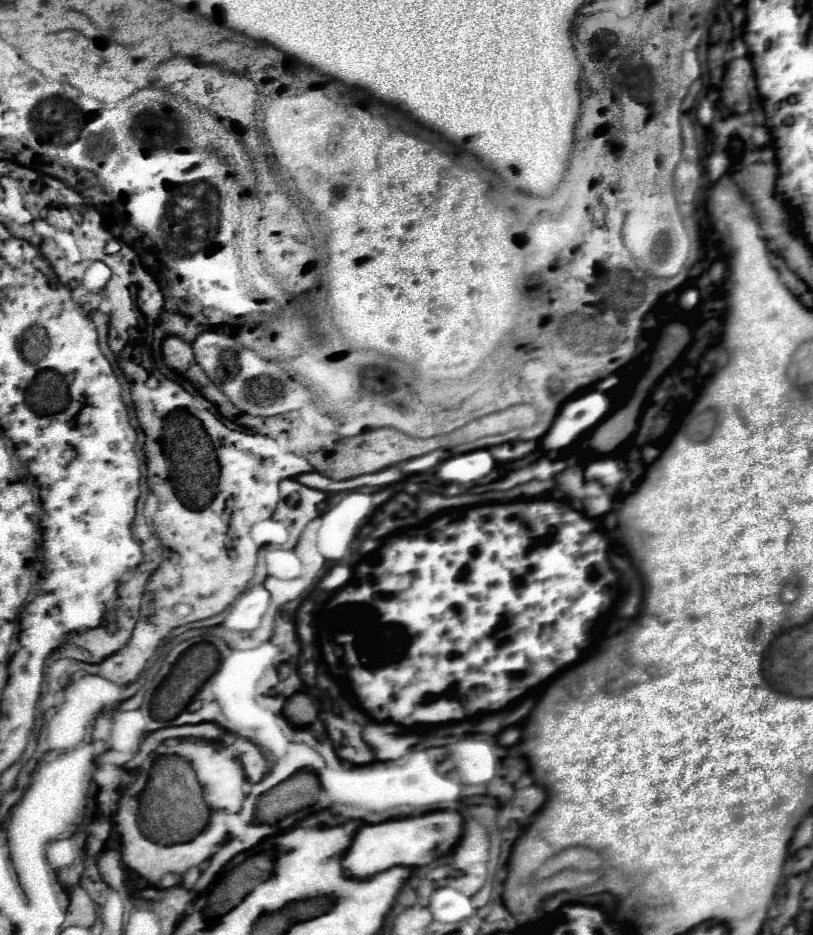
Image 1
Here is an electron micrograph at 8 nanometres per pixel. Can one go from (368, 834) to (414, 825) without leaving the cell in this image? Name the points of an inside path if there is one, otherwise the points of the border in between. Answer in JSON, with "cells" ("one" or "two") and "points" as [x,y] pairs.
{"cells":"one","points":[[392,837]]}

